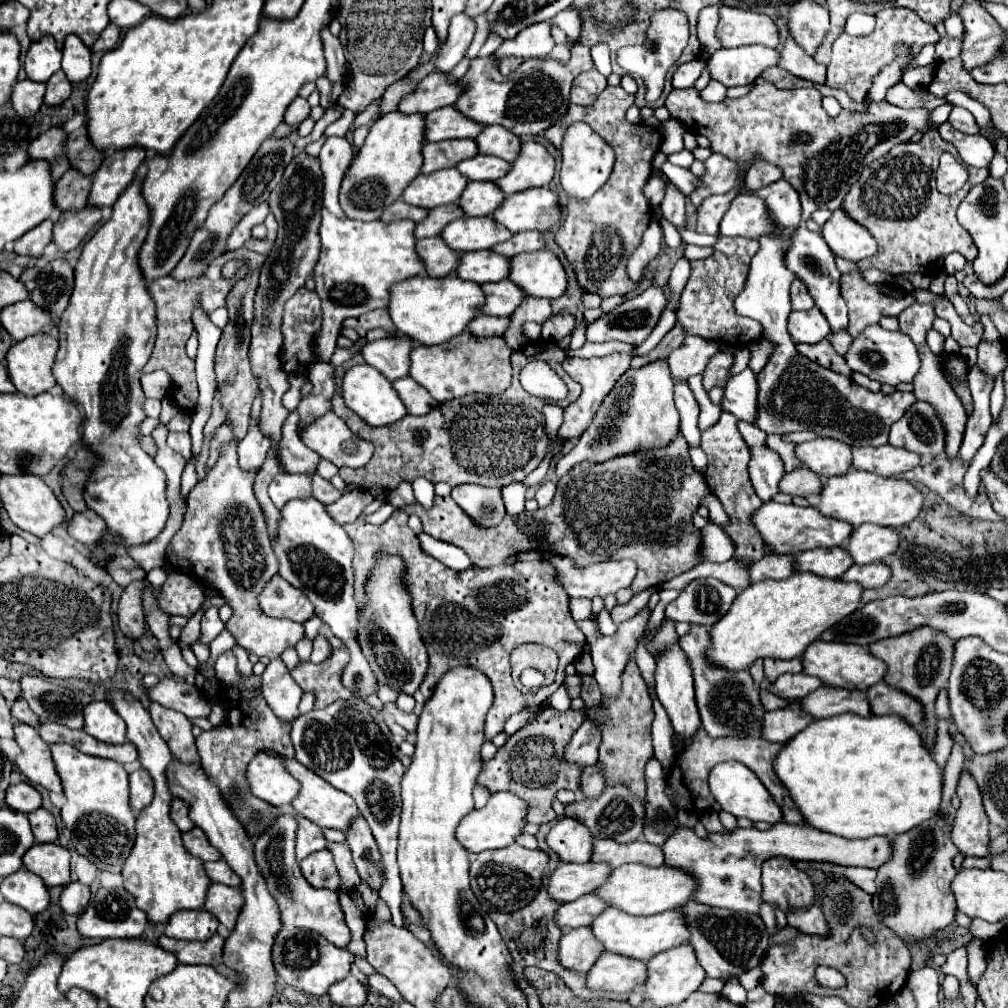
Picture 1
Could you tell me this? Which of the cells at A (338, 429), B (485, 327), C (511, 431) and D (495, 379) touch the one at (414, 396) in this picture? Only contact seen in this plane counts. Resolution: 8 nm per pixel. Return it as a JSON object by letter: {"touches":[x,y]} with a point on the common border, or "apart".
{"A":"apart","B":"apart","C":{"touches":[423,413]},"D":{"touches":[423,388]}}

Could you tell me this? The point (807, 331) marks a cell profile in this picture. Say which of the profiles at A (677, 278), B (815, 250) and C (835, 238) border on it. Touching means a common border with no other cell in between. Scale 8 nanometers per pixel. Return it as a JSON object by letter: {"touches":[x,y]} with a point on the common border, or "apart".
{"A":"apart","B":{"touches":[824,317]},"C":"apart"}

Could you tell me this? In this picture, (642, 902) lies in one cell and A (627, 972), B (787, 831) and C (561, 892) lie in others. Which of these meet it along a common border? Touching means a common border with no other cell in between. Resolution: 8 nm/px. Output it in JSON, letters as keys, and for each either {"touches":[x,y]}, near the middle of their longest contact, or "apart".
{"A":"apart","B":{"touches":[687,874]},"C":{"touches":[603,880]}}

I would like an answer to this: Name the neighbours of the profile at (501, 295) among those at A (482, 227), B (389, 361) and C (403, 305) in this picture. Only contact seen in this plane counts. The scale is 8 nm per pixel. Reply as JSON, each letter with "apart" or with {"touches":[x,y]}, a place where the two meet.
{"A":"apart","B":"apart","C":{"touches":[483,298]}}

